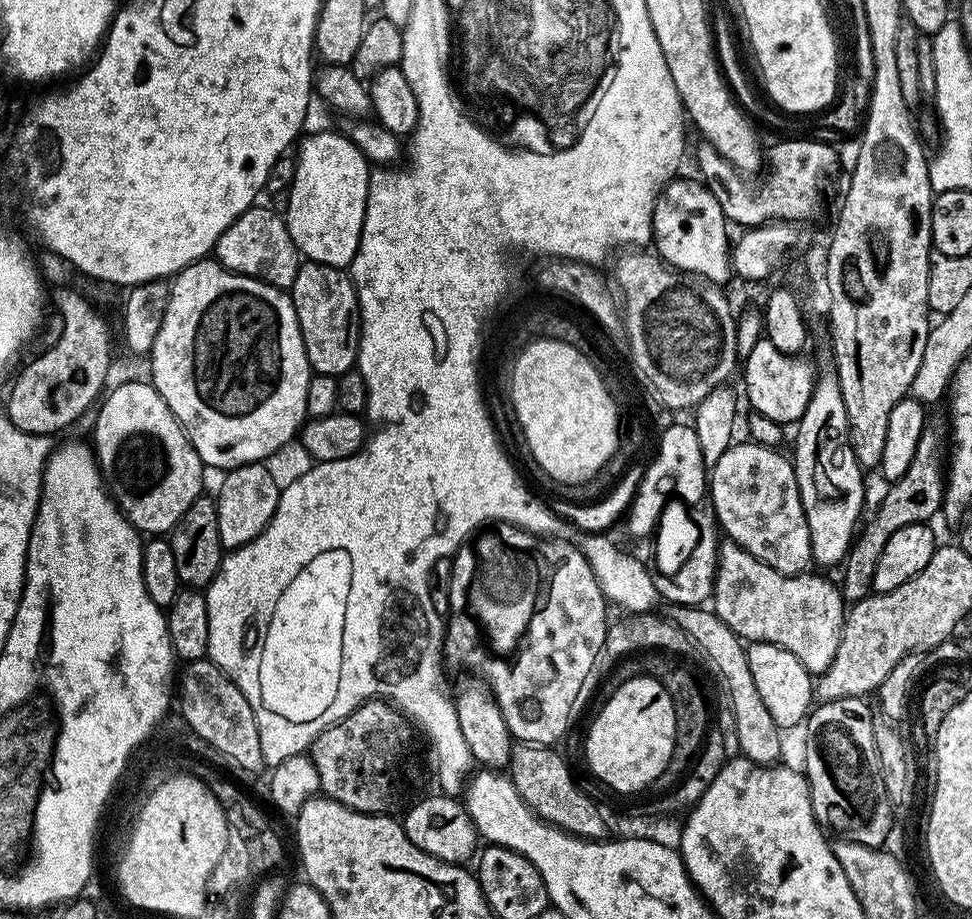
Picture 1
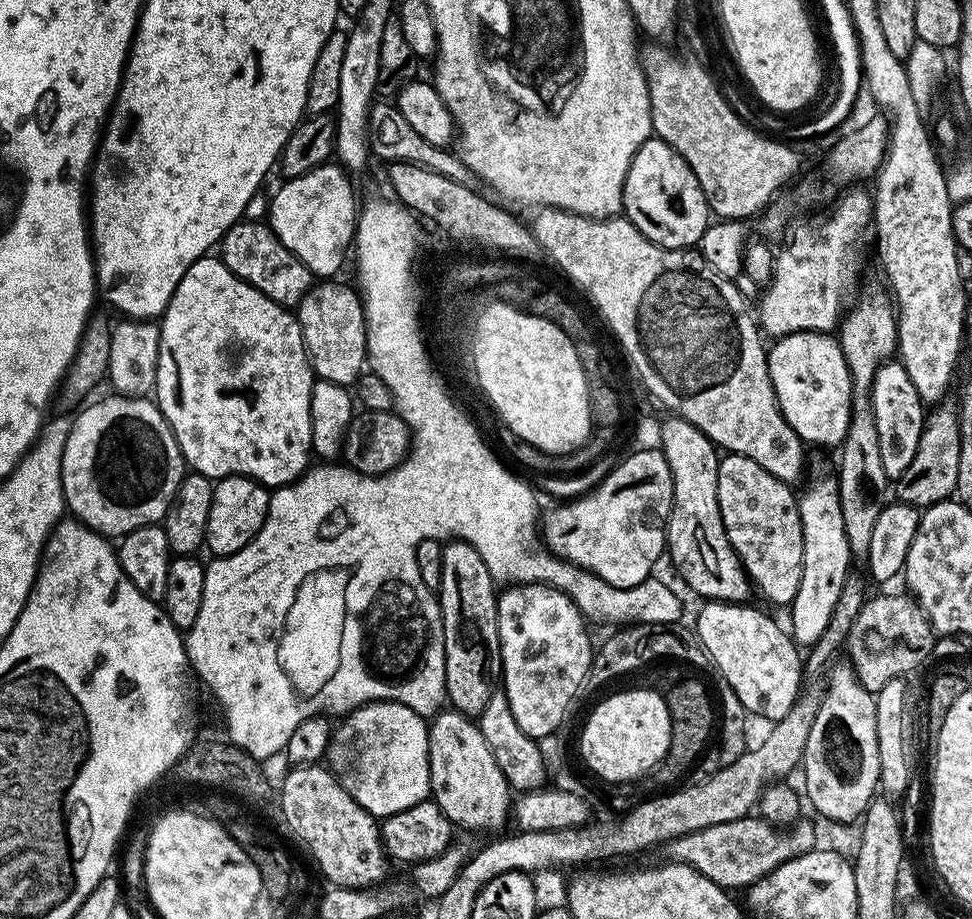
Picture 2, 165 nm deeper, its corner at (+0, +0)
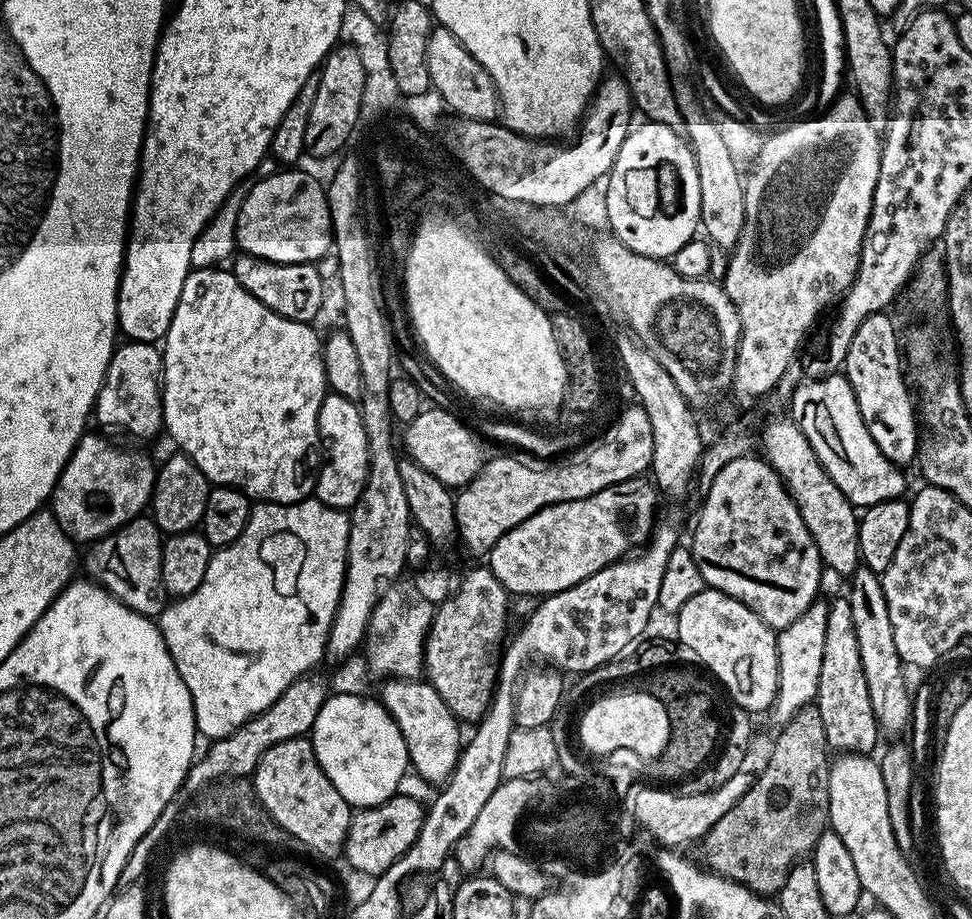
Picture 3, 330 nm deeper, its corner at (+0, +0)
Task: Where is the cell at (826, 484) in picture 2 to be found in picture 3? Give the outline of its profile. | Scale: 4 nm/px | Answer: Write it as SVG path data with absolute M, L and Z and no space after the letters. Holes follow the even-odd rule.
M818 598L802 614L802 618L794 618L790 626L779 629L776 637L778 650L778 690L776 700L770 709L770 716L783 726L798 714L798 710L809 707L815 701L818 682L822 674L822 650L826 647L826 618L829 601Z

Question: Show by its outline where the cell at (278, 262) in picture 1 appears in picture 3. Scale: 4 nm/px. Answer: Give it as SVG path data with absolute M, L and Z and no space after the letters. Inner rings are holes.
M237 255L231 261L232 277L241 284L262 306L282 314L282 318L297 320L303 324L315 321L315 316L324 308L324 280L315 263L279 264L257 256Z

